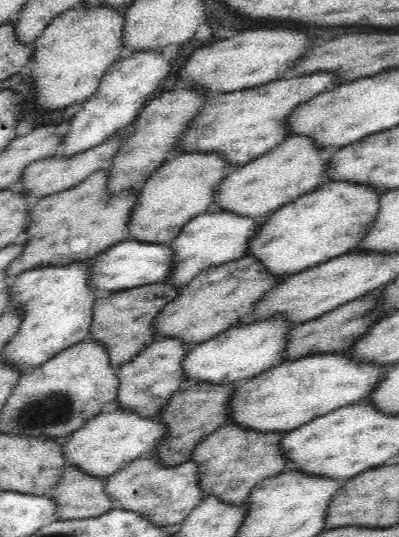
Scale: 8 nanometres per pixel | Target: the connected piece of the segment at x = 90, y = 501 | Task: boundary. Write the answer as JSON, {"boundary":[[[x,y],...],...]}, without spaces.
{"boundary":[[[67,463],[59,484],[47,492],[57,501],[55,516],[59,519],[93,518],[118,508],[118,502],[103,487],[104,480]]]}

